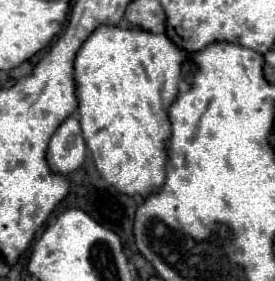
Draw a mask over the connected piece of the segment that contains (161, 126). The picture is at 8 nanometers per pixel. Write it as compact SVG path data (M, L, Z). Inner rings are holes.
M103 25L91 33L75 57L75 83L79 99L81 129L87 147L101 177L123 195L147 197L157 193L165 183L167 141L171 137L171 123L167 107L179 93L181 65L187 53L167 34L149 33L137 27L109 27Z

